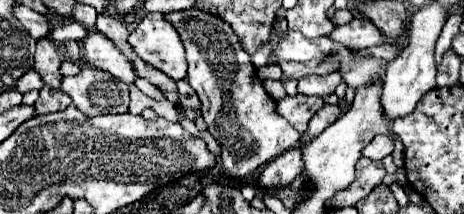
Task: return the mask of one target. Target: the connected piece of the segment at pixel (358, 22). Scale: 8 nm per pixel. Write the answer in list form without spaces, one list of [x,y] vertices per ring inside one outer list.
[[[354,17],[348,25],[336,27],[328,37],[340,41],[342,45],[350,45],[350,49],[366,49],[382,45],[386,41],[386,37],[376,29],[376,25],[366,17]]]

